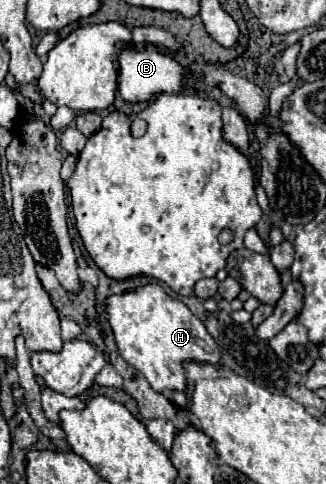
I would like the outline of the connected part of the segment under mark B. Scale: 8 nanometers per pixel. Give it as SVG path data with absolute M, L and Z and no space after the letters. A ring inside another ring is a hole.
M156 46L122 50L118 58L118 66L120 66L118 92L126 102L142 102L142 100L148 100L156 92L180 92L184 78L188 84L194 84L194 78L190 78L188 72L184 76L182 66L172 56L166 56L164 50Z

